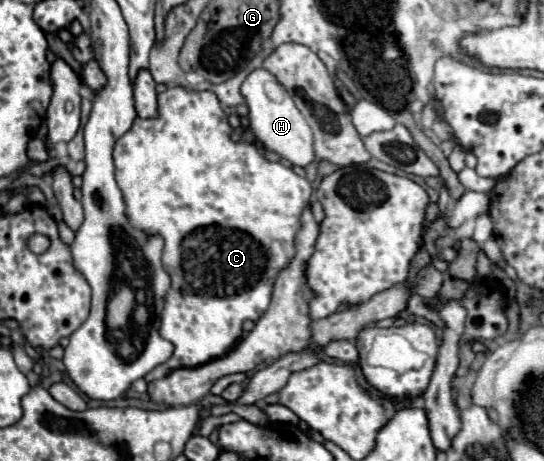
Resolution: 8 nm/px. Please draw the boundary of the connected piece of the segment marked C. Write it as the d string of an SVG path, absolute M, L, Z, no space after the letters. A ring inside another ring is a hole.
M175 86L175 88L167 88L165 92L161 92L157 96L157 116L155 118L137 118L131 126L131 130L121 136L113 148L113 160L115 160L115 180L123 192L123 200L125 200L125 214L127 214L127 220L131 222L133 228L137 230L143 230L145 234L159 234L163 240L165 240L165 246L163 246L163 268L165 272L171 276L171 288L167 290L165 294L165 306L163 306L163 312L161 312L161 326L159 326L159 334L169 340L175 350L173 350L173 356L155 366L145 378L147 382L151 380L159 380L163 378L165 374L169 374L169 370L175 370L175 368L193 368L193 366L199 366L199 364L205 364L205 362L211 362L215 358L221 358L225 356L237 342L239 338L243 336L243 322L245 320L253 320L257 322L269 308L269 302L271 302L271 292L273 292L273 280L277 278L277 270L273 268L273 264L269 264L269 248L275 240L279 240L279 244L283 246L285 250L285 262L293 258L295 250L293 250L293 238L297 234L297 226L299 226L299 218L301 218L301 210L309 204L309 198L313 194L313 186L311 182L307 182L303 176L295 174L291 168L287 168L285 164L281 162L269 162L263 158L261 150L257 144L253 142L235 142L231 138L231 126L227 122L227 116L217 100L217 96L213 92L197 92L197 90L187 90L187 88L181 88L181 86Z

